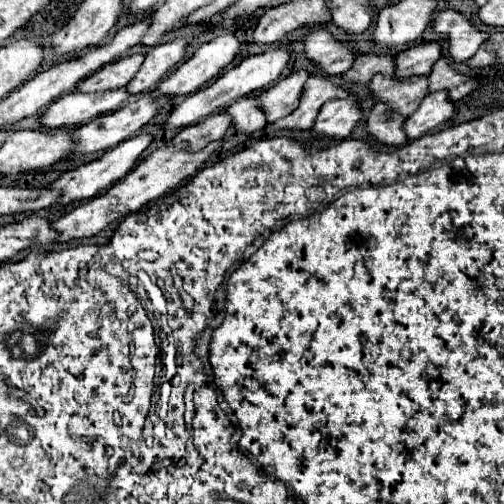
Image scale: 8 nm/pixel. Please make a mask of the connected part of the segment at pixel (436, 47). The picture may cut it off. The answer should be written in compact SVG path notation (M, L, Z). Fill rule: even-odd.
M437 41L409 47L397 55L395 75L399 77L429 75L433 69L433 63L437 63L439 57L441 57L441 45Z

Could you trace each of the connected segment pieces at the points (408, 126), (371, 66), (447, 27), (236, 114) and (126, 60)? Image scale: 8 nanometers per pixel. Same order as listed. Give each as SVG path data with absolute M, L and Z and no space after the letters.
M435 91L421 101L419 109L405 121L405 133L409 139L419 139L421 135L433 131L437 125L451 119L455 105L447 91Z
M367 53L367 55L359 55L359 59L355 59L353 67L349 71L345 71L345 77L351 83L367 83L371 81L371 77L375 73L383 73L383 75L391 75L395 69L395 57L393 55L379 55L379 53Z
M455 9L441 11L433 21L433 31L439 33L439 39L449 41L449 53L453 61L467 61L477 53L479 45L489 37L489 33L479 31L469 17Z
M259 93L237 99L227 111L233 117L233 125L243 133L255 133L267 125L267 115L259 107Z
M133 53L129 57L123 57L115 63L101 67L91 77L83 79L77 85L77 89L79 91L105 91L105 89L125 87L135 77L135 73L139 71L143 61L145 61L145 53Z

